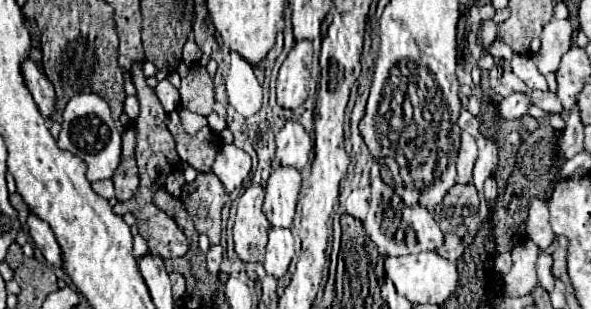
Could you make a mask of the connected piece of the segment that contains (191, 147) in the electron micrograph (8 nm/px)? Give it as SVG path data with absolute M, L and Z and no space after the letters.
M175 109L167 115L167 127L177 143L177 153L181 157L181 161L189 163L199 173L211 171L215 155L221 147L219 137L213 135L213 131L209 127L203 127L195 135L187 135L179 121L179 109Z

